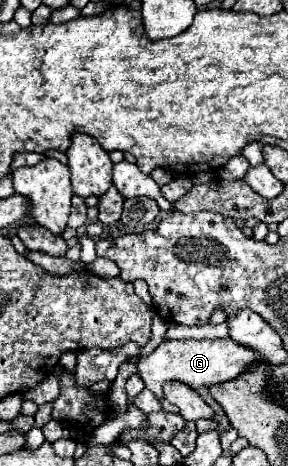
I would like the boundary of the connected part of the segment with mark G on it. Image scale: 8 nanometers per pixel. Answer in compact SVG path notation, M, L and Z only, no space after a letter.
M230 337L212 341L184 339L184 341L166 341L152 355L142 357L138 363L138 375L144 379L146 389L150 389L158 399L162 399L162 385L166 381L182 381L192 389L198 389L202 385L232 381L240 377L240 373L246 373L246 369L254 363L264 363L264 359L256 351L246 349L246 345L240 345Z

